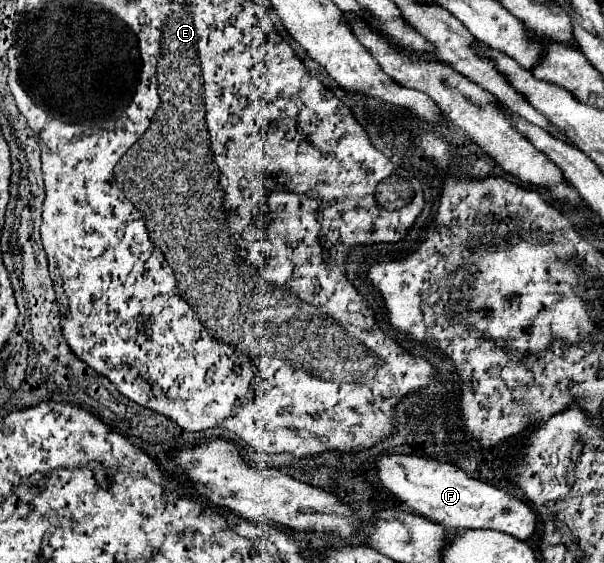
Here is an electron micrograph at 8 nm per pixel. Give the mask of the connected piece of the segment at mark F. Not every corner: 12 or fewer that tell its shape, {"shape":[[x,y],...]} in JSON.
{"shape":[[412,454],[378,462],[380,484],[448,530],[518,540],[536,514],[460,468]]}

